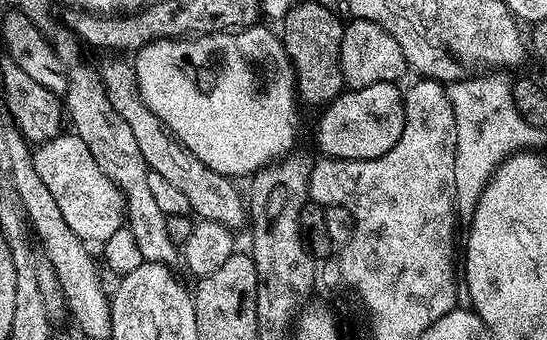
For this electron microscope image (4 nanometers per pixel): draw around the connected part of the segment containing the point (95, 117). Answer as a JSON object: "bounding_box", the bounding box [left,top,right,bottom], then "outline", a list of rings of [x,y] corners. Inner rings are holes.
{"bounding_box":[53,28,180,264],"outline":[[[59,28],[53,34],[53,45],[61,64],[67,67],[67,93],[65,95],[65,114],[69,119],[70,129],[89,148],[97,168],[105,172],[112,184],[123,194],[125,207],[125,226],[133,232],[133,240],[141,252],[144,262],[160,262],[162,264],[178,263],[180,251],[169,240],[165,232],[167,216],[157,208],[153,195],[148,187],[148,168],[145,156],[141,156],[141,148],[137,148],[137,140],[129,129],[129,124],[117,116],[113,104],[109,104],[109,96],[105,92],[103,82],[98,73],[87,66],[75,66],[79,62],[81,43],[70,30]]]}

